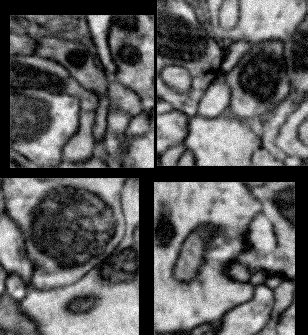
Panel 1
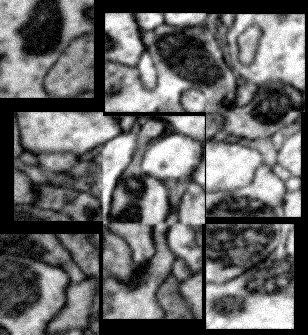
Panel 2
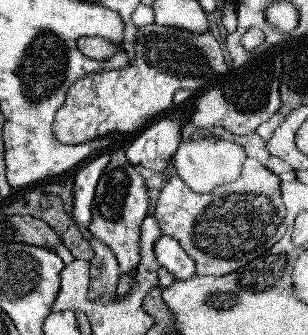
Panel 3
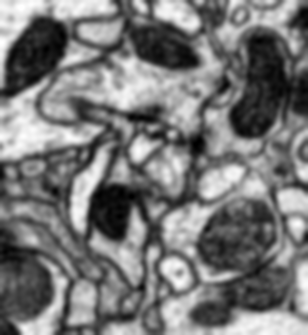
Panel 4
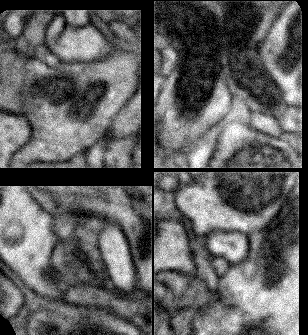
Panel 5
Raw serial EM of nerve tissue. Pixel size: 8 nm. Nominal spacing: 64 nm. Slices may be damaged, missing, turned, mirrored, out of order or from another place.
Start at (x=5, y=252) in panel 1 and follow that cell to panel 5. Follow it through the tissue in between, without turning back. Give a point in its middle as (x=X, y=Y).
(x=234, y=247)

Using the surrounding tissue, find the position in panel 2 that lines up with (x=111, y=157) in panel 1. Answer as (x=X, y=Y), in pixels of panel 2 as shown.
(x=93, y=334)

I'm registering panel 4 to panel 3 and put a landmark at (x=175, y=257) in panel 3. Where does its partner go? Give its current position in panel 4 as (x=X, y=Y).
(x=178, y=268)

